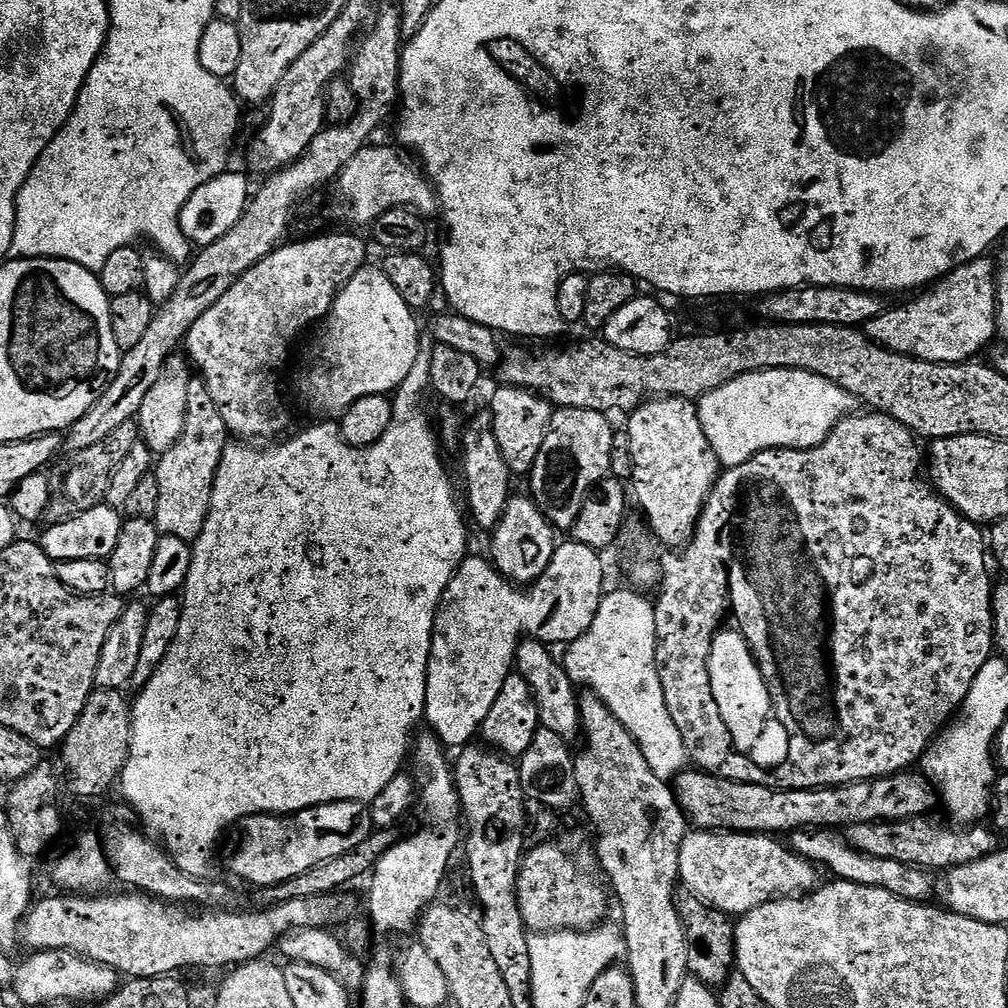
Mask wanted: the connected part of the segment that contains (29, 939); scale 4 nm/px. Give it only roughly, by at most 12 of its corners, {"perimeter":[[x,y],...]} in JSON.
{"perimeter":[[56,894],[20,925],[32,952],[121,977],[231,969],[287,932],[335,929],[331,894],[252,912],[143,894]]}

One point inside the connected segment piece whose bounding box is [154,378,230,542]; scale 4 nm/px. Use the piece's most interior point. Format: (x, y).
(186, 472)

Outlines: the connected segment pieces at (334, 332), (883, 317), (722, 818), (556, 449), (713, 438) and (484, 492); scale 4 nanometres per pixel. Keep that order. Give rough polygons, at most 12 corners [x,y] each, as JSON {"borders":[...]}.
{"borders":[[[365,266],[322,321],[312,412],[395,393],[414,370],[417,313]],[[997,265],[958,266],[866,326],[931,364],[998,336]],[[685,770],[674,791],[700,830],[791,834],[927,817],[916,770],[781,790]],[[556,408],[526,483],[557,530],[572,529],[610,473],[605,413]],[[802,370],[698,401],[724,468],[818,446],[855,396]],[[476,412],[458,441],[467,515],[495,532],[514,473]]]}

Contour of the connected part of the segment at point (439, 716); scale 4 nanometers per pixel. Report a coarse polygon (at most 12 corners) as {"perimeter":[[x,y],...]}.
{"perimeter":[[557,547],[525,588],[469,554],[436,608],[424,720],[477,739],[523,636],[567,646],[606,592]]}

